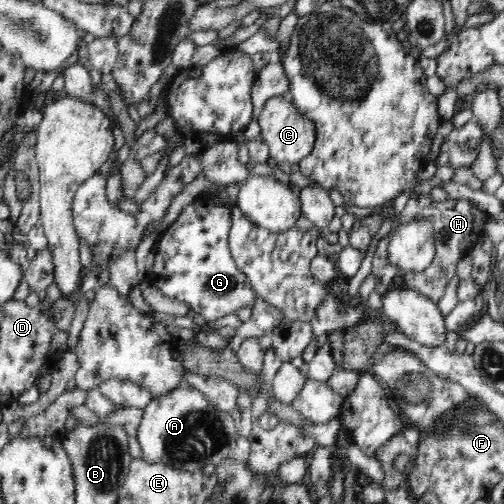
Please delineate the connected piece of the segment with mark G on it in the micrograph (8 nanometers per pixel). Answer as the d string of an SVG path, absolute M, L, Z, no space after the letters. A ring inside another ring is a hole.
M196 202L186 206L172 226L162 233L154 268L148 276L148 281L154 283L164 296L187 303L190 310L202 314L204 320L211 324L218 323L220 318L235 313L242 307L256 305L259 300L258 293L251 287L244 272L240 271L229 250L229 233L232 227L230 215L231 210L224 206Z

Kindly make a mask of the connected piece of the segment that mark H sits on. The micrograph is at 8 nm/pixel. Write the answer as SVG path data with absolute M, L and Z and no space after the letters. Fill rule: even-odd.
M415 195L406 206L403 213L403 220L412 218L408 210L414 210L414 214L424 216L431 220L432 227L435 228L436 238L436 256L432 260L431 266L424 272L413 273L410 270L400 270L389 265L387 256L387 247L389 246L389 237L384 236L376 244L376 252L372 258L372 274L375 277L375 291L381 296L390 289L394 288L412 288L416 292L437 303L440 300L447 285L456 276L457 265L462 260L462 256L470 251L478 242L483 234L482 226L489 220L486 212L482 212L474 202L470 200L446 199L444 202L434 202L428 195Z

